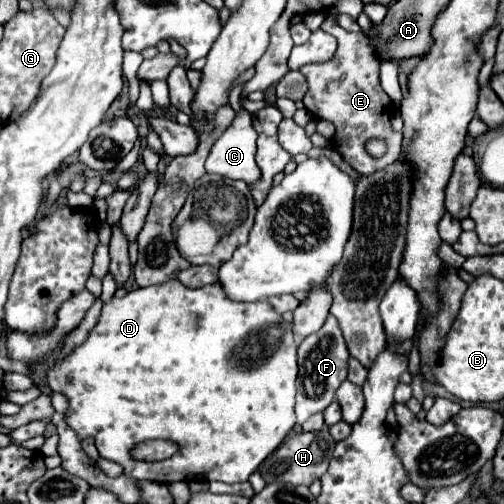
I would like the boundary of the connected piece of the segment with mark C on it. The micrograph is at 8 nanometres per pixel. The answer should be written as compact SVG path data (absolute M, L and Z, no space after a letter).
M241 111L227 127L227 131L211 147L205 161L207 173L223 175L229 179L243 179L247 185L261 179L255 161L258 134L251 127L251 113Z

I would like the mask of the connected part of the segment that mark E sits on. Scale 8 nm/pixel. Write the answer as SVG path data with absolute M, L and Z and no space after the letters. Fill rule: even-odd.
M327 15L321 29L337 39L337 53L325 63L303 65L299 71L305 75L309 89L303 97L305 109L315 119L325 119L335 125L335 135L331 139L335 151L361 175L371 175L375 171L391 165L401 153L401 132L391 129L389 111L391 99L381 89L379 83L379 61L373 45L365 33L351 33L335 23L333 15ZM371 137L383 137L387 141L387 155L383 159L371 159L365 153L365 141Z

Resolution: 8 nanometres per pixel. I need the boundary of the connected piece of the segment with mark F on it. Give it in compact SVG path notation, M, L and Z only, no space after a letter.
M333 315L327 317L325 325L303 339L299 345L299 377L297 377L297 423L303 425L311 415L325 411L335 401L335 391L339 385L347 379L347 363L349 363L349 351L343 339L343 333L337 325L337 319Z

